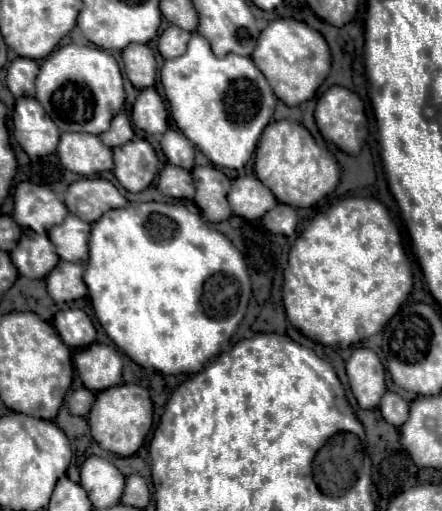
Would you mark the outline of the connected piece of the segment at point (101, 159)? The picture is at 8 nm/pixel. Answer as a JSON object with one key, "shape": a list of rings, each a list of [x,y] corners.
{"shape":[[[60,135],[58,145],[60,163],[78,175],[94,175],[102,171],[110,171],[112,165],[112,149],[104,147],[100,137],[96,135]]]}

